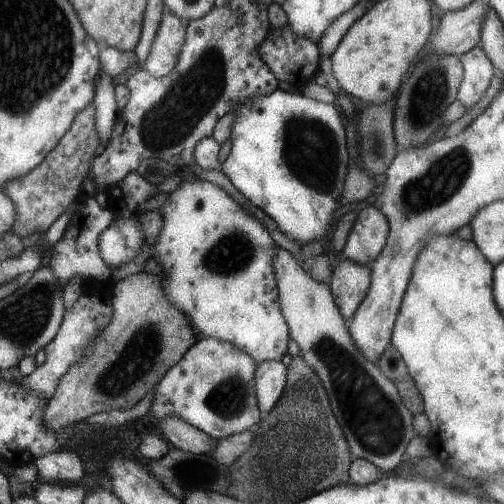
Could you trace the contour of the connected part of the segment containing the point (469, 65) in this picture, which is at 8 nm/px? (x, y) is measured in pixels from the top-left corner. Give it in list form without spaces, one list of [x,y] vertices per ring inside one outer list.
[[[480,44],[465,52],[461,56],[461,61],[463,77],[457,99],[464,104],[464,110],[468,112],[485,96],[496,69]]]

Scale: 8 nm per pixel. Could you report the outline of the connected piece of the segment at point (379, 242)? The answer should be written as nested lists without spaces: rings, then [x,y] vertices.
[[[375,206],[364,208],[357,214],[356,222],[340,256],[370,267],[388,242],[389,220],[381,209]]]

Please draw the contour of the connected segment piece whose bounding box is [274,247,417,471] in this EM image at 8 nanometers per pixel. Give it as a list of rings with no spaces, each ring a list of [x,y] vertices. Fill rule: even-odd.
[[[278,248],[274,268],[276,269],[278,300],[281,312],[288,322],[290,336],[298,344],[300,355],[318,372],[322,384],[328,390],[334,416],[340,421],[354,456],[375,464],[380,471],[396,469],[396,466],[400,466],[400,462],[404,462],[402,456],[404,456],[410,440],[417,436],[416,430],[412,426],[415,415],[402,402],[402,397],[394,383],[384,376],[381,369],[376,368],[370,362],[369,357],[358,348],[357,344],[354,344],[353,336],[350,336],[350,332],[348,332],[348,326],[344,322],[340,306],[337,304],[330,286],[310,278],[300,268],[300,264],[296,264],[296,260],[290,256],[290,251],[284,248]]]

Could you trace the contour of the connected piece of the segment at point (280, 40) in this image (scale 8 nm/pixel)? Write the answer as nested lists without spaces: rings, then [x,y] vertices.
[[[291,27],[282,30],[270,29],[265,43],[262,44],[261,56],[280,82],[296,84],[296,82],[309,82],[320,70],[319,49],[317,43],[305,36],[298,36],[297,33],[292,32]]]

